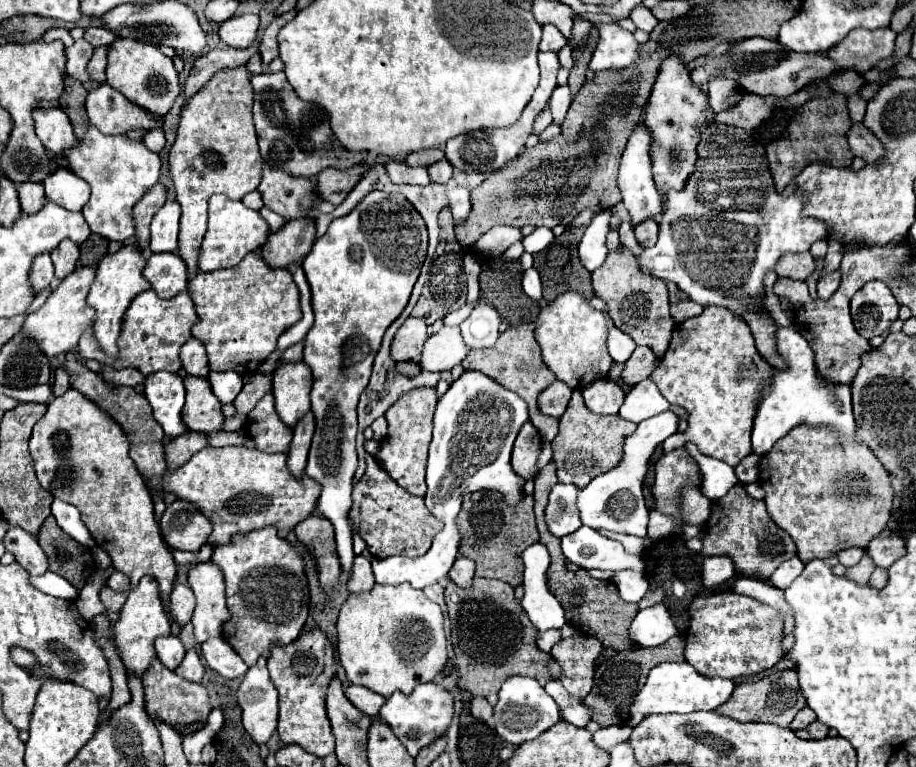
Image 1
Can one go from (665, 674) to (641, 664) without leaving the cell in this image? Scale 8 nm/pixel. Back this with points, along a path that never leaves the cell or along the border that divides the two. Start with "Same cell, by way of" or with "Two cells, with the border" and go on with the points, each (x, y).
Two cells, with the border (626, 725), (629, 721), (629, 708), (632, 706), (635, 696), (645, 685), (649, 672), (655, 666), (668, 661), (673, 660), (674, 663), (685, 661)

